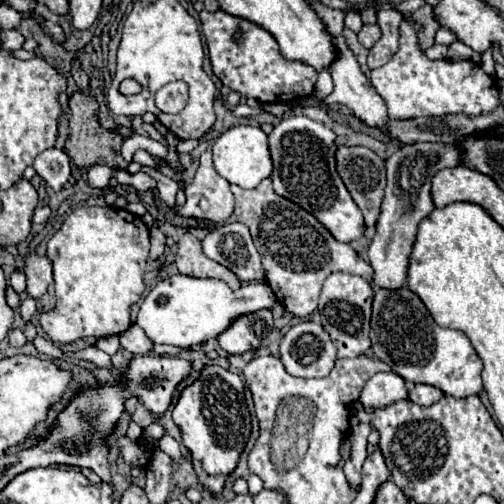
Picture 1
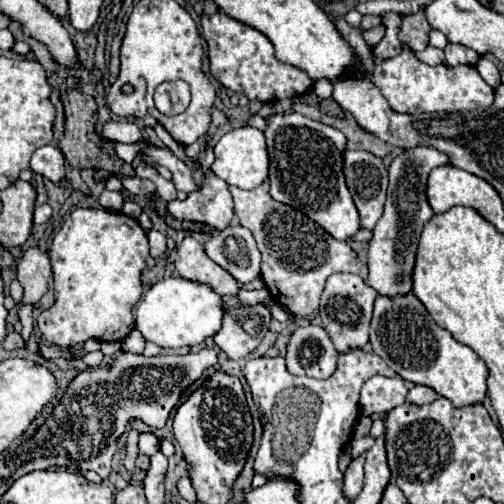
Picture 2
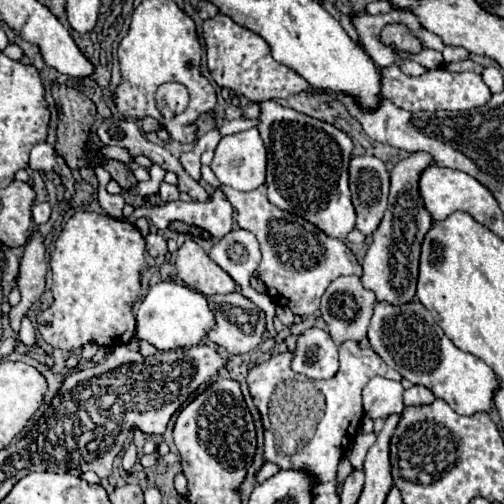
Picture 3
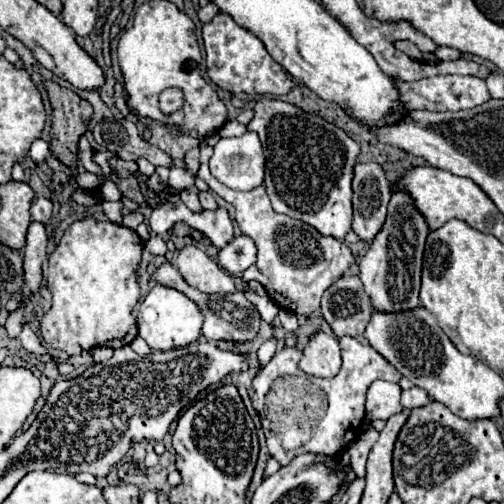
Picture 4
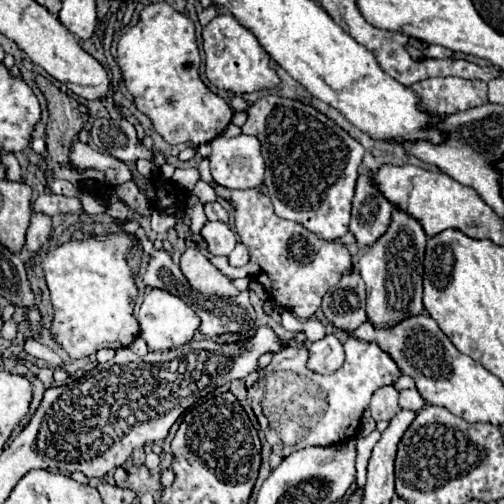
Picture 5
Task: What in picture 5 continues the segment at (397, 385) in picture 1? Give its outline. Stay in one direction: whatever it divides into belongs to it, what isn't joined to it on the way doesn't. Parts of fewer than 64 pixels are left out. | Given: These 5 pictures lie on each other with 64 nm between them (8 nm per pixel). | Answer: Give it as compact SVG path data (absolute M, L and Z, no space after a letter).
M384 386L384 388L378 388L374 394L372 394L372 400L370 400L370 406L368 406L372 418L378 422L378 420L390 420L394 414L400 412L400 406L398 406L398 390L394 386Z

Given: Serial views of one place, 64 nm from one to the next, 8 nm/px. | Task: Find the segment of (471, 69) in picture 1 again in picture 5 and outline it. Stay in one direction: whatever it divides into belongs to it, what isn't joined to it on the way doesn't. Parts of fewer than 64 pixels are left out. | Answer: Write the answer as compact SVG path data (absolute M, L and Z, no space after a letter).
M458 76L426 78L410 88L420 98L420 110L436 114L464 112L488 102L488 88L482 80L464 80Z

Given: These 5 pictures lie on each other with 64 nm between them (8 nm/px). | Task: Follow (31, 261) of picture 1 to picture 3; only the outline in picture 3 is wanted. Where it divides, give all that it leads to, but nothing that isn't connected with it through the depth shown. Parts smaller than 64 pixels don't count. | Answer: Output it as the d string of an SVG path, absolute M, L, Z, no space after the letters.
M36 232L32 240L24 246L24 256L20 258L20 272L18 272L18 288L22 292L22 300L18 306L10 310L10 322L20 322L22 316L28 312L28 308L38 302L38 298L44 294L46 286L46 250L42 236Z

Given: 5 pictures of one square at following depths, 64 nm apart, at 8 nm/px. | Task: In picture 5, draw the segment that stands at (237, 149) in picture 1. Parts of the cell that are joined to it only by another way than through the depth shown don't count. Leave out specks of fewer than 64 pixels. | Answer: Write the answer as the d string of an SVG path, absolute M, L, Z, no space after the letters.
M218 136L212 144L210 170L218 184L226 188L258 188L264 180L264 158L256 136Z

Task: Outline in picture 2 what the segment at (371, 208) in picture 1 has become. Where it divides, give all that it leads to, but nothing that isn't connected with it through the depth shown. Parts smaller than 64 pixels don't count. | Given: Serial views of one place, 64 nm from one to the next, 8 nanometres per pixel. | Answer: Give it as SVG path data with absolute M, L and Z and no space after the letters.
M346 150L342 172L360 212L362 228L374 230L384 210L388 186L388 172L382 158L366 150Z

